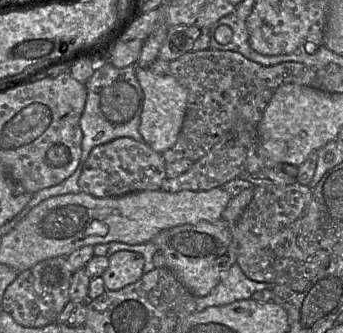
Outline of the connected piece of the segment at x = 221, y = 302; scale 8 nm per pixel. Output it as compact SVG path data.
M236 262L222 273L219 283L207 296L197 297L196 311L203 311L211 306L224 306L238 300L250 299L255 292L263 289L272 290L274 285L276 284L251 280Z

